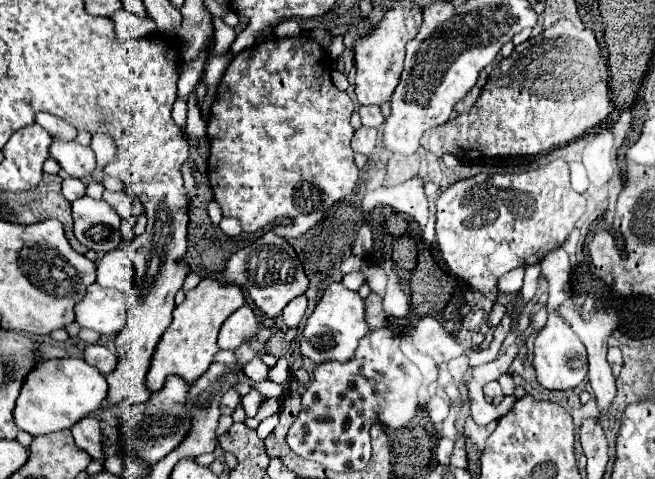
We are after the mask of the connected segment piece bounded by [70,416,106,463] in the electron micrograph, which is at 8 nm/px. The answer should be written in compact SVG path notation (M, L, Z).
M86 416L80 422L76 422L70 428L74 442L78 448L86 450L94 460L106 460L106 456L102 456L102 432L100 432L100 422L94 416Z

